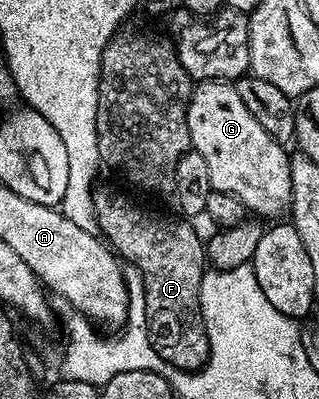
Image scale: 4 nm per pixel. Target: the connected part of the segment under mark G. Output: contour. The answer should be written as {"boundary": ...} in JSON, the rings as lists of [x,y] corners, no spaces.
{"boundary":[[[223,80],[197,83],[188,103],[188,129],[192,148],[202,154],[210,170],[212,191],[234,194],[249,213],[260,218],[280,218],[283,212],[285,215],[291,209],[289,153],[284,153],[285,145],[270,138],[270,134],[262,130],[258,118],[246,110],[242,98],[238,98],[235,83]]]}

